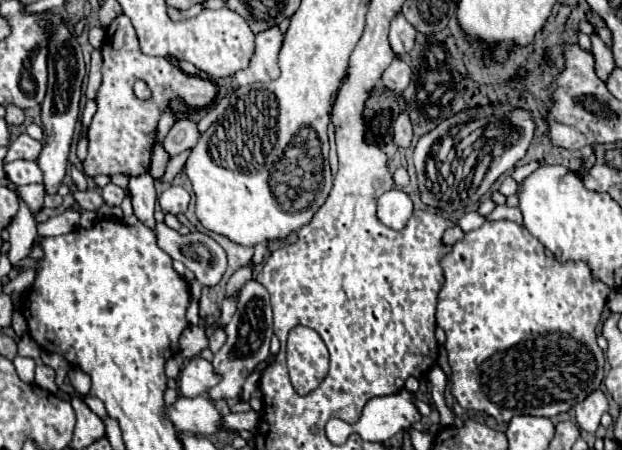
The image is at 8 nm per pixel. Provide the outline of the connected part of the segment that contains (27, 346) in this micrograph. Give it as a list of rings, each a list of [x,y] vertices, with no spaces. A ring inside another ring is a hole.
[[[23,335],[21,341],[17,343],[17,347],[19,347],[19,355],[21,357],[31,357],[31,359],[37,361],[39,355],[41,355],[41,347],[29,335]]]

